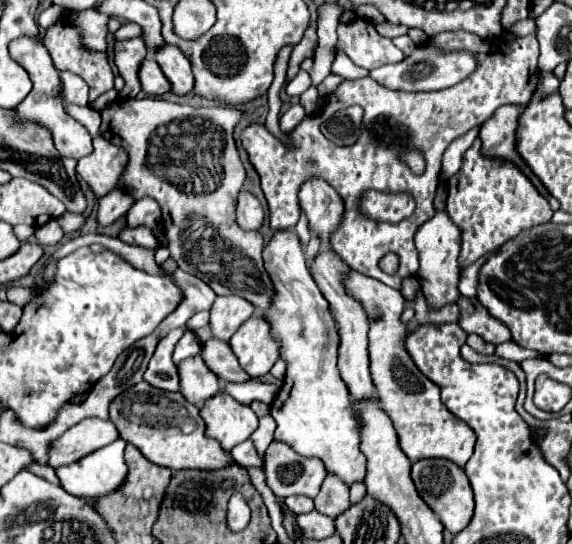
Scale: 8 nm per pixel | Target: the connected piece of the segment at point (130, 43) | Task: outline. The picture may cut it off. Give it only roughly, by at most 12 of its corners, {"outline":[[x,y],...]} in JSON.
{"outline":[[141,37],[115,43],[115,65],[125,79],[119,97],[141,91],[139,67],[147,55]]}

